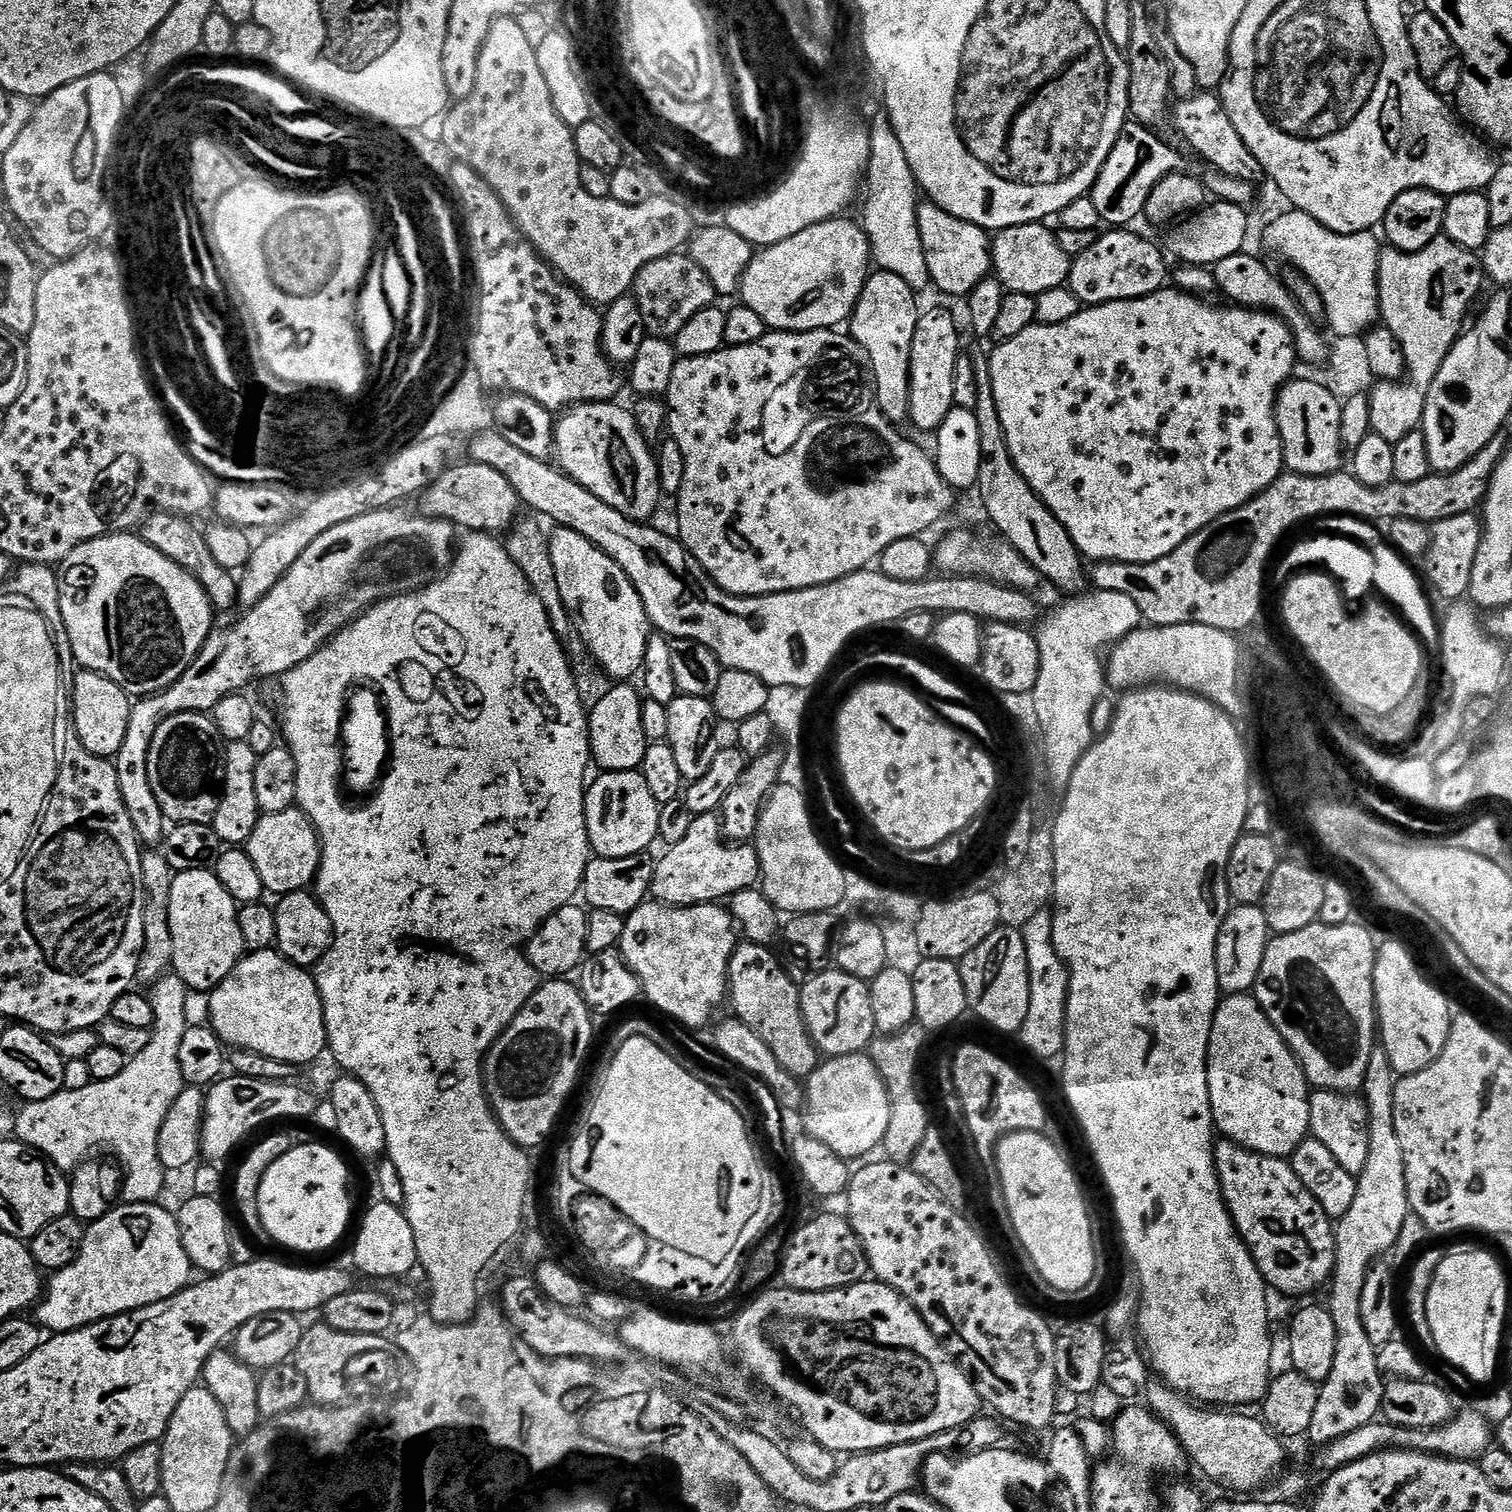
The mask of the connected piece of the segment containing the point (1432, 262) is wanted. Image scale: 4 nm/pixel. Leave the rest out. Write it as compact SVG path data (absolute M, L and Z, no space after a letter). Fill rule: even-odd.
M1443 234L1434 242L1430 242L1430 246L1417 252L1400 252L1391 246L1381 251L1378 270L1380 315L1383 327L1390 329L1401 344L1407 368L1406 382L1381 380L1373 383L1370 388L1368 401L1372 411L1370 414L1372 432L1380 435L1386 442L1395 446L1402 438L1406 438L1406 434L1417 431L1423 425L1424 403L1430 382L1434 382L1434 374L1438 374L1438 366L1442 366L1446 354L1462 334L1462 329L1465 327L1464 311L1472 300L1472 292L1478 291L1483 284L1486 284L1486 273L1481 257L1475 251L1458 246Z

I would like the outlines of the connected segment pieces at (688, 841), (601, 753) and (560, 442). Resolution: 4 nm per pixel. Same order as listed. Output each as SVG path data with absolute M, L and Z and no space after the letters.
M705 814L692 819L690 822L690 830L686 834L686 838L682 838L682 842L671 845L667 849L668 853L665 854L661 860L655 861L656 869L652 875L652 890L651 895L659 900L661 904L711 904L713 902L723 901L725 898L730 898L735 892L741 892L747 888L756 888L761 883L762 877L760 875L760 859L756 853L755 847L751 843L746 844L733 844L724 839L722 835L722 820L719 815Z
M616 682L613 688L588 712L588 742L592 746L592 760L597 769L606 772L635 772L646 758L650 741L642 730L641 693L636 693L631 683Z
M585 402L567 409L555 421L554 460L560 471L586 486L586 490L606 502L606 506L614 506L614 510L631 520L648 522L662 499L656 456L643 440L633 413L618 405Z

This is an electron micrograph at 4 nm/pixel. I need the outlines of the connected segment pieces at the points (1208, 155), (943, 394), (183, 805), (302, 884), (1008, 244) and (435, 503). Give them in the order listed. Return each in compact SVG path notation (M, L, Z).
M1204 90L1189 100L1179 101L1174 108L1174 120L1180 136L1212 167L1212 170L1226 174L1230 178L1242 178L1242 182L1259 185L1259 180L1265 179L1264 167L1254 154L1242 142L1242 134L1234 130L1234 122L1230 122L1230 114L1226 114L1224 102L1219 95Z
M932 308L921 311L920 321L914 330L914 346L910 354L910 406L908 415L910 424L913 424L920 432L935 433L937 428L946 422L946 414L954 406L954 366L957 358L962 354L960 348L960 332L956 329L956 320L944 308Z
M180 712L157 726L148 744L148 777L165 821L173 825L212 823L220 805L225 747L211 715L202 712Z
M295 806L278 810L278 814L263 813L258 826L254 826L254 834L250 834L246 851L265 889L269 893L276 892L277 897L311 889L316 871L320 869L320 835L308 815Z
M1043 223L1023 224L1013 228L1001 228L992 240L992 267L995 279L1008 292L1021 292L1027 296L1039 296L1046 290L1054 290L1068 283L1070 258L1058 246L1056 232L1044 228Z
M471 462L445 467L443 474L435 477L424 492L423 515L438 520L451 520L457 529L468 528L469 533L504 534L518 519L522 505L520 496L498 470Z

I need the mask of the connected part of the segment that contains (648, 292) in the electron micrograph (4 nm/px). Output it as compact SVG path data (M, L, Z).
M677 254L650 262L638 274L634 285L638 310L642 314L645 333L649 337L675 338L678 330L698 314L698 310L713 307L717 299L710 278L692 261L691 255Z

